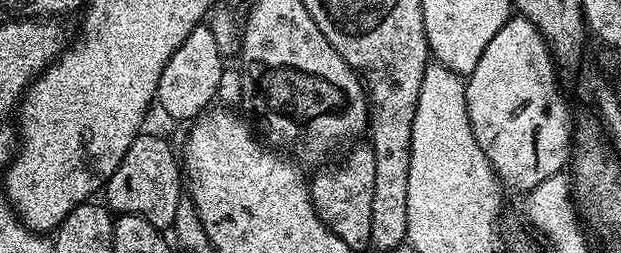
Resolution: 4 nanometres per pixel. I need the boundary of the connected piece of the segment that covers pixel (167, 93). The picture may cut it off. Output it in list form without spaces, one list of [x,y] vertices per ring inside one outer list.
[[[204,23],[198,24],[165,65],[157,83],[157,104],[172,119],[189,120],[188,122],[195,120],[211,106],[210,101],[217,98],[216,93],[225,66],[210,27]]]

